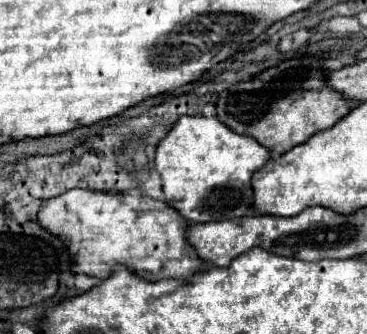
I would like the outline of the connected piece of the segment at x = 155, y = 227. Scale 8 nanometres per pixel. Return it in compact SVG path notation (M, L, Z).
M71 189L43 201L37 223L65 243L75 261L71 273L105 279L111 273L105 265L119 263L139 273L145 281L159 281L165 277L189 279L203 265L195 249L185 241L187 221L165 201L147 195L111 195L103 191Z

